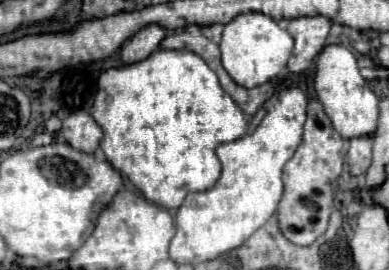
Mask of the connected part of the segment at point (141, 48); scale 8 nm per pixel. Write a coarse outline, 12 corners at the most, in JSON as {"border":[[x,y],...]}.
{"border":[[143,27],[121,49],[123,63],[143,61],[167,31]]}

